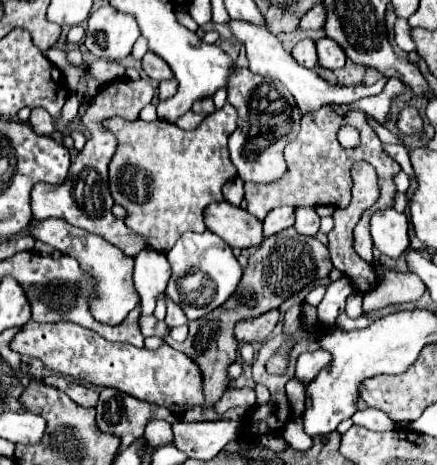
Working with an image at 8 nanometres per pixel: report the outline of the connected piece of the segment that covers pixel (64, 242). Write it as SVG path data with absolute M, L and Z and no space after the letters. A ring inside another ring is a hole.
M54 217L42 219L42 221L32 219L28 229L30 229L30 235L34 235L38 241L42 241L58 251L66 251L72 257L78 257L82 269L86 269L94 275L94 279L98 281L96 293L102 297L102 301L90 301L90 311L96 321L102 321L108 325L118 325L126 319L126 315L134 309L134 305L140 299L134 289L134 281L132 281L132 273L134 273L134 259L132 257L128 257L122 249L108 243L100 235L86 233L86 229L78 229L62 219L54 219Z

